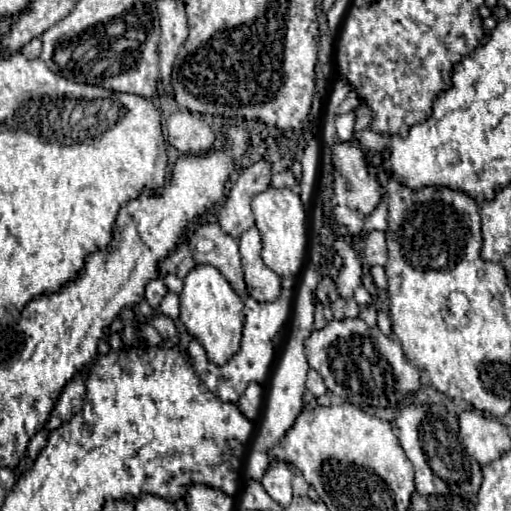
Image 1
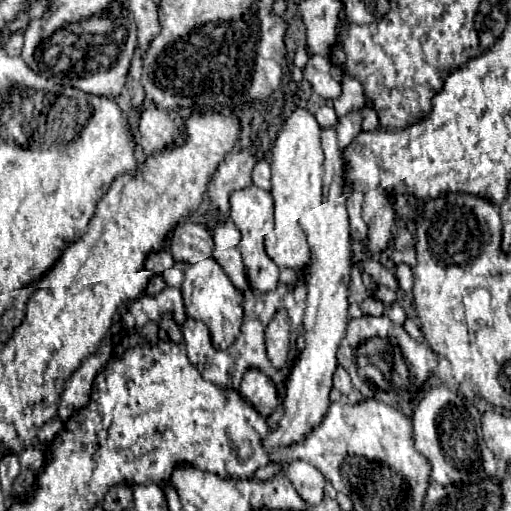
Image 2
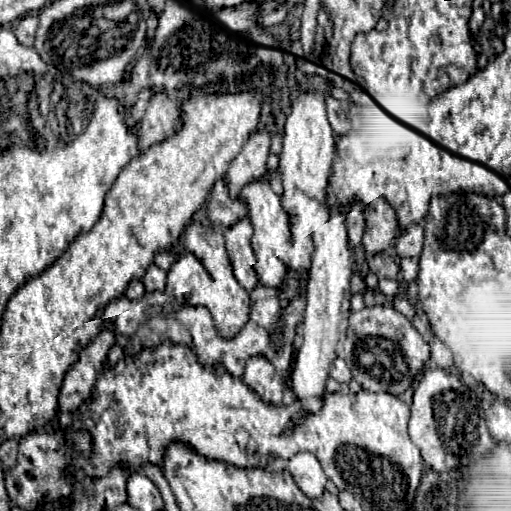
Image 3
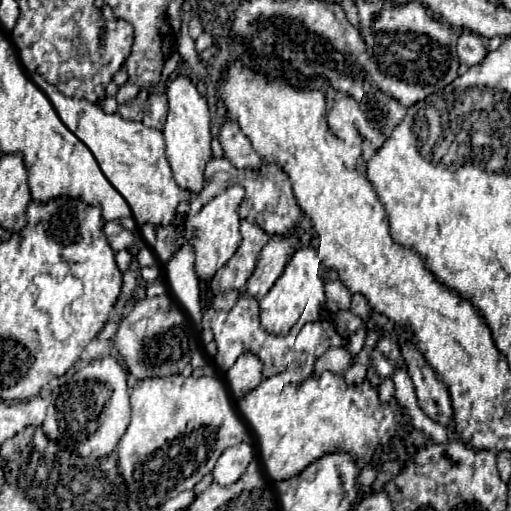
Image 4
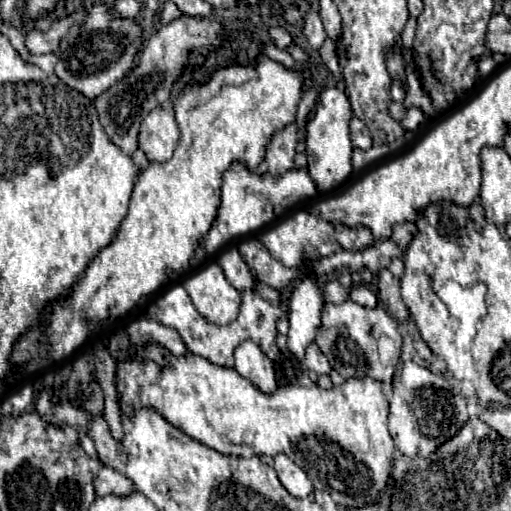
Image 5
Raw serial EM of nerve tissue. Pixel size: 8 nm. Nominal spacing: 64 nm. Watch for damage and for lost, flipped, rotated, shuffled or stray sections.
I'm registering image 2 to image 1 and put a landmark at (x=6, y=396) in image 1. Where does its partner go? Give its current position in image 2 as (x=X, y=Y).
(x=13, y=391)

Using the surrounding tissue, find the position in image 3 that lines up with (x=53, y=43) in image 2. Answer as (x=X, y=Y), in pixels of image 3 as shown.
(x=63, y=32)

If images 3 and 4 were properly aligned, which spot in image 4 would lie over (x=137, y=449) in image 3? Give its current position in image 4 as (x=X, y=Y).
(x=373, y=471)

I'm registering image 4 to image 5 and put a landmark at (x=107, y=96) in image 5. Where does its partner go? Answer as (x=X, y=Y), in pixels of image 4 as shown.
(x=399, y=102)

